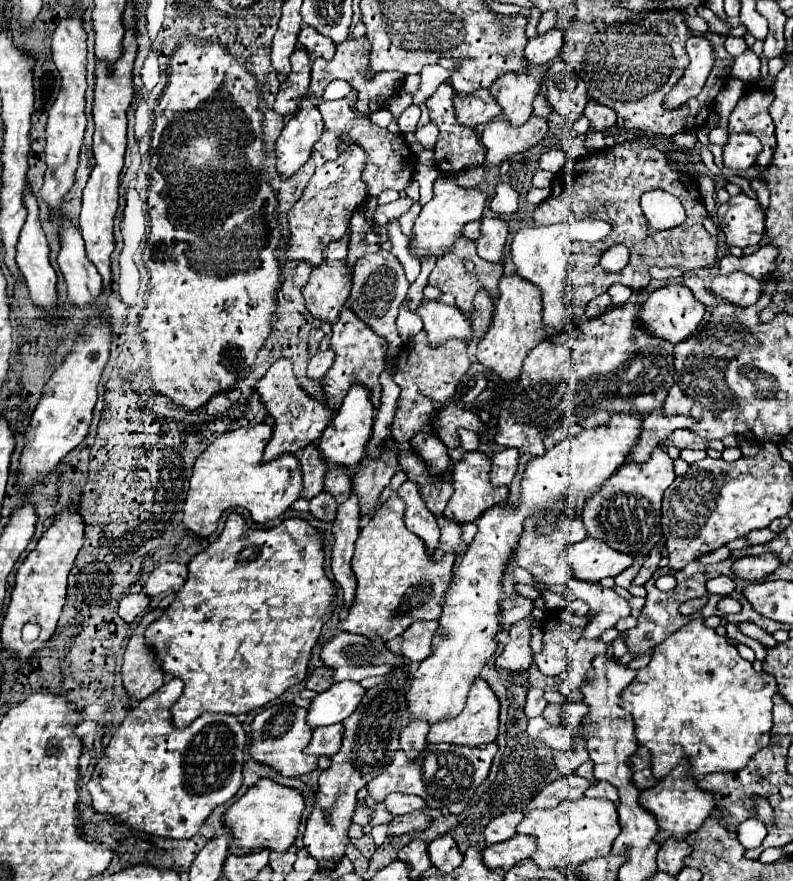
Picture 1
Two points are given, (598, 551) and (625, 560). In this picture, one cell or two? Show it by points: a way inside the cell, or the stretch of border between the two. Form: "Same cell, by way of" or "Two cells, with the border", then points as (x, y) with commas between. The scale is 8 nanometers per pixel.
Same cell, by way of (612, 559)

